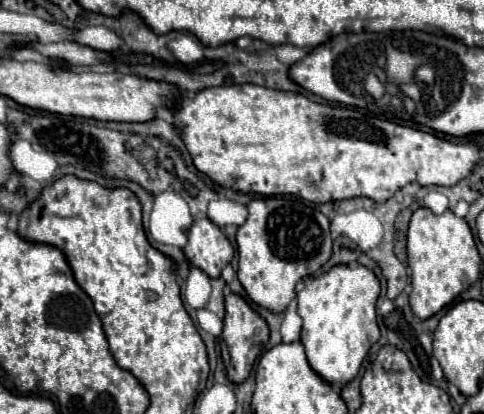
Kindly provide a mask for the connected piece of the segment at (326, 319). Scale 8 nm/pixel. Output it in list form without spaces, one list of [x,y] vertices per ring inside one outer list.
[[[334,265],[324,275],[304,279],[298,289],[298,315],[302,317],[302,337],[310,367],[328,383],[346,385],[360,369],[368,349],[380,339],[376,323],[376,301],[380,281],[364,265]]]

